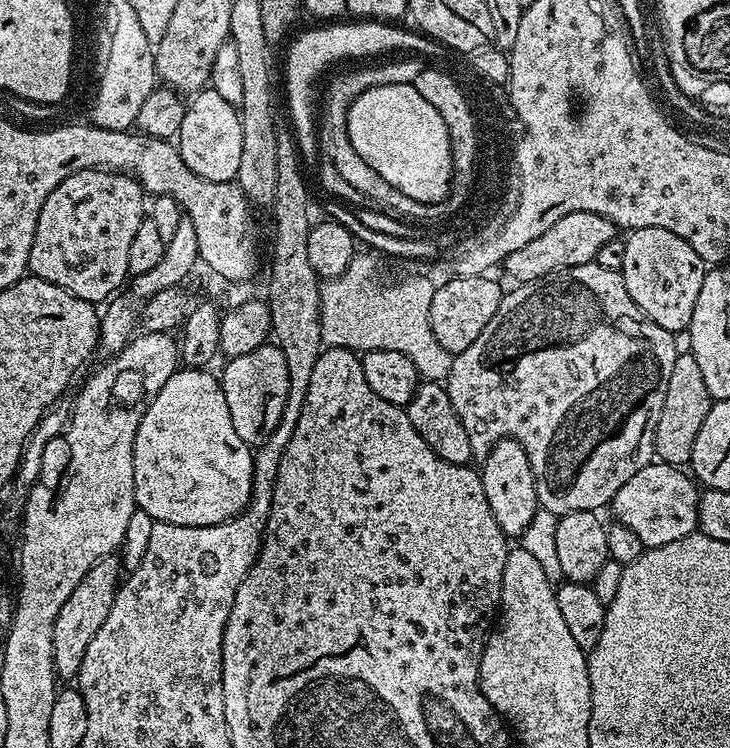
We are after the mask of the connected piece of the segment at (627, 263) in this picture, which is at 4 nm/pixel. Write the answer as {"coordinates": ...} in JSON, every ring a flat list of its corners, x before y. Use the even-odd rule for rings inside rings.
{"coordinates":[[634,228,627,233,625,239,625,254,619,270,621,278,626,282,626,290,630,290,630,298,650,318,650,322,658,322,662,330,673,334,680,334,689,327,691,315,694,314,695,302,698,301,698,292,702,287,706,265,704,259,678,234,670,234,670,230,661,228]]}

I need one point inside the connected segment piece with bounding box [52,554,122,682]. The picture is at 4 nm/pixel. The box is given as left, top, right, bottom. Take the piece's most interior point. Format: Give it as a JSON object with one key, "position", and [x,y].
{"position":[90,601]}

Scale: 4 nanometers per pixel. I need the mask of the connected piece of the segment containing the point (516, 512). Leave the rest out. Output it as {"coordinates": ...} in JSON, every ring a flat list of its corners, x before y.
{"coordinates":[[500,440,492,447,490,454,483,457,482,464,484,468,479,469,479,474,482,478,482,490,486,490,486,502,490,502,490,510,494,513,498,526,502,526,504,535,518,538,526,530,526,526,530,526,536,509,540,507,530,458,516,440]]}

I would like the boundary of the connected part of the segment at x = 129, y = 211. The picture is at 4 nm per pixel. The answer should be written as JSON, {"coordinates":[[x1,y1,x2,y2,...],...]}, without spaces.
{"coordinates":[[103,168,70,174,46,198,38,214,28,272,99,305,125,287,130,276,130,246,145,218,146,193,132,176]]}

